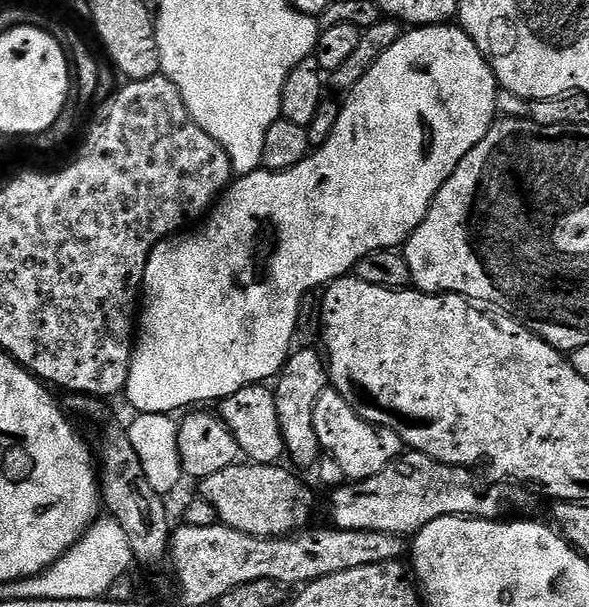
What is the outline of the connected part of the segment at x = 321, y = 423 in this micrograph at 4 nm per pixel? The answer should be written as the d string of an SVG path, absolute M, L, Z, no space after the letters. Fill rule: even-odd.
M325 387L318 397L318 405L314 405L314 433L318 433L321 448L342 465L348 481L363 481L382 473L382 469L392 464L401 454L402 439L399 434L391 435L388 429L381 429L375 422L367 423L352 407L355 406L335 387Z

